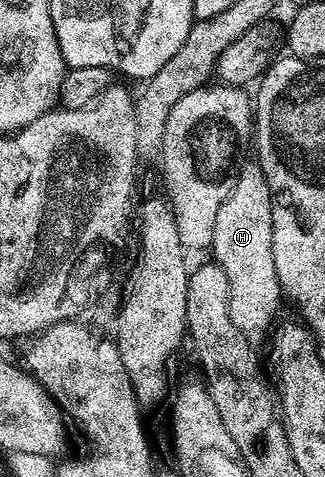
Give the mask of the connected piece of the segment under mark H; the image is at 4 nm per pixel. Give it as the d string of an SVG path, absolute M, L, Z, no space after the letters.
M257 160L243 161L238 179L228 192L228 200L216 212L216 228L212 228L213 261L224 268L230 289L230 315L232 322L243 334L255 336L271 327L278 301L284 288L276 276L276 260L272 256L272 191L264 176L264 168Z

